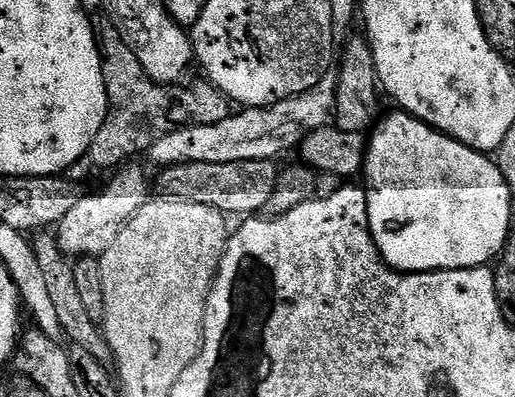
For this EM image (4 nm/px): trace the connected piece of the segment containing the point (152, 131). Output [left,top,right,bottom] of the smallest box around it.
[88,23,231,169]

